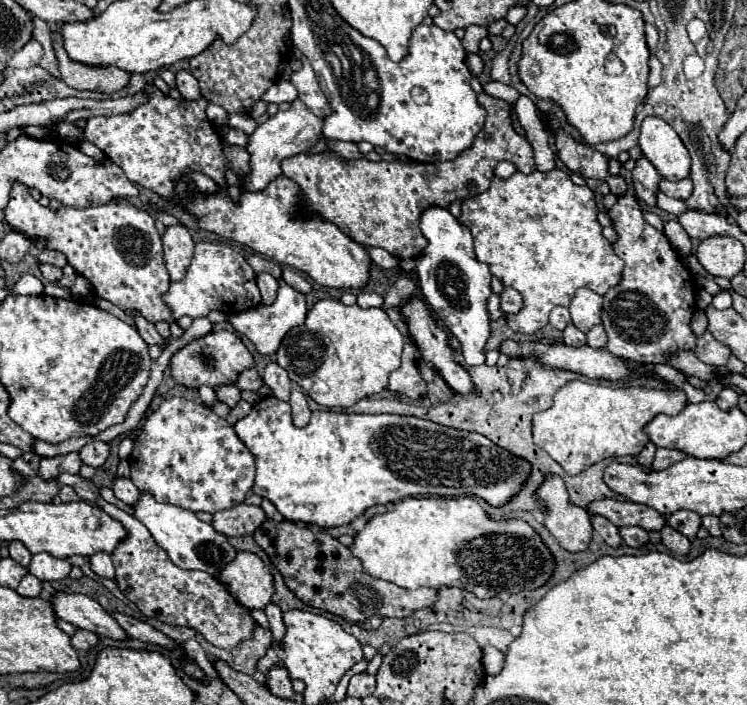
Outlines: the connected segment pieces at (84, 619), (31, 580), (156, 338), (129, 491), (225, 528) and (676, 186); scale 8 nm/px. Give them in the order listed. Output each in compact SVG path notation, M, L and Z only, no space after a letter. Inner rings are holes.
M59 592L51 596L51 602L53 602L53 610L57 618L71 622L73 626L81 630L89 630L89 632L95 632L99 636L113 638L113 640L127 638L125 630L117 624L117 620L99 602L95 602L89 596Z
M25 574L23 576L23 580L19 582L19 586L17 586L17 592L21 594L21 596L39 596L41 594L41 580L39 578L35 578L33 574Z
M127 312L129 316L133 316L133 320L135 320L135 324L137 324L137 330L139 330L139 334L141 334L141 338L147 342L147 344L157 344L157 346L165 346L165 340L163 340L163 336L155 330L155 326L151 324L151 322L147 322L139 312Z
M117 478L115 484L113 484L113 492L115 492L115 496L119 500L123 500L129 506L133 506L137 502L137 496L141 496L137 486L131 480L127 480L127 478Z
M237 504L233 508L213 514L211 526L225 536L253 534L265 522L265 512L259 506Z
M661 178L659 190L663 194L667 194L669 198L687 200L691 196L691 192L693 192L693 182L691 182L691 178L683 178L683 180L677 180L677 182L671 182L667 178Z

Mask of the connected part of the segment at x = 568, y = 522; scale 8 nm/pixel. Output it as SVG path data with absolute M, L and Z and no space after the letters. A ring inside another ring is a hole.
M547 476L537 496L545 502L545 526L557 538L561 548L583 552L591 542L591 516L585 508L569 502L567 488L559 476Z

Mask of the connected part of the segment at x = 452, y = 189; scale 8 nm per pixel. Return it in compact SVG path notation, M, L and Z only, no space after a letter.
M485 92L479 94L479 104L487 110L485 126L475 136L473 144L453 160L435 164L413 164L403 160L369 162L343 160L329 150L321 154L303 152L281 162L283 176L299 186L305 212L319 214L323 220L333 222L343 234L365 246L379 246L397 258L417 258L427 244L419 230L419 216L425 208L447 208L453 200L465 200L485 192L501 160L515 164L523 174L535 170L531 144L511 126L511 106Z

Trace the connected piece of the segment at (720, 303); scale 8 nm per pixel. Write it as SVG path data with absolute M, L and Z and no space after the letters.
M721 290L713 296L713 302L711 302L713 308L717 310L727 310L731 306L731 292L729 290Z

